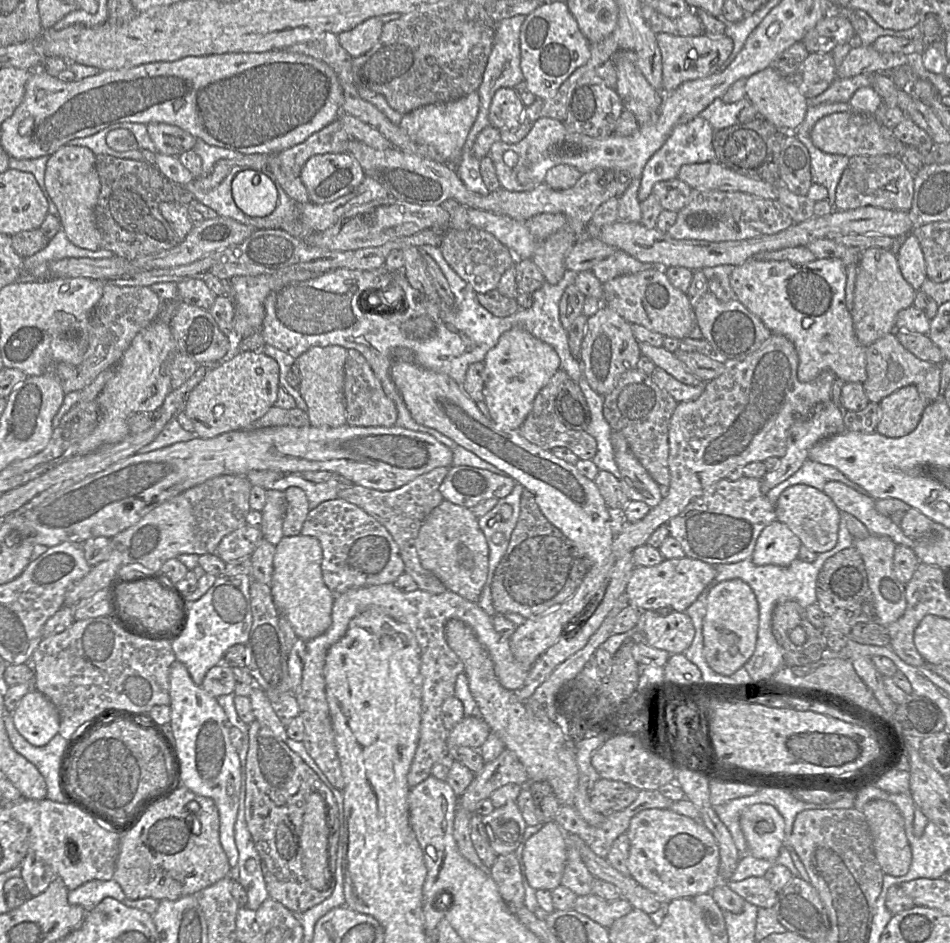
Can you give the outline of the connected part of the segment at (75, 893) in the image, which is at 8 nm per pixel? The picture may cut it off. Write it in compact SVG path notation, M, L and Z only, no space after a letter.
M95 879L69 891L68 902L72 905L80 905L89 912L106 897L115 898L120 902L127 898L121 886L114 879L107 881Z

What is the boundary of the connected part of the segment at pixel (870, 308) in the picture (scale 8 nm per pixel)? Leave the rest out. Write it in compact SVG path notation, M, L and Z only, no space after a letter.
M869 248L861 253L857 265L854 300L851 311L853 328L857 340L868 347L879 338L895 331L896 316L902 309L913 305L916 290L904 279L898 265L896 255L890 249Z

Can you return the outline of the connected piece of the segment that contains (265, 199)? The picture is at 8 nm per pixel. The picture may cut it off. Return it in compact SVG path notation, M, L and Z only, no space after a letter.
M250 168L233 179L232 196L236 205L252 217L269 215L278 203L274 182L263 171Z

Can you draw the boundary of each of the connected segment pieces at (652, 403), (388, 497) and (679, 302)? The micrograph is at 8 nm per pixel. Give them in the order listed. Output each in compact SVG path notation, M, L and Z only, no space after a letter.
M638 368L625 372L615 388L603 396L603 414L612 431L620 432L629 447L650 476L665 487L670 485L668 427L678 402L665 390L659 388Z
M450 467L435 468L416 477L404 486L391 491L379 491L361 485L351 485L338 493L338 498L363 509L390 532L398 545L404 563L404 572L414 579L418 589L431 594L442 594L447 589L440 579L422 566L416 549L416 538L427 516L444 500L439 487L448 474L449 469Z
M652 267L647 270L618 276L603 284L603 303L630 324L640 324L664 336L683 339L696 324L694 308L686 293L674 287L665 270Z

